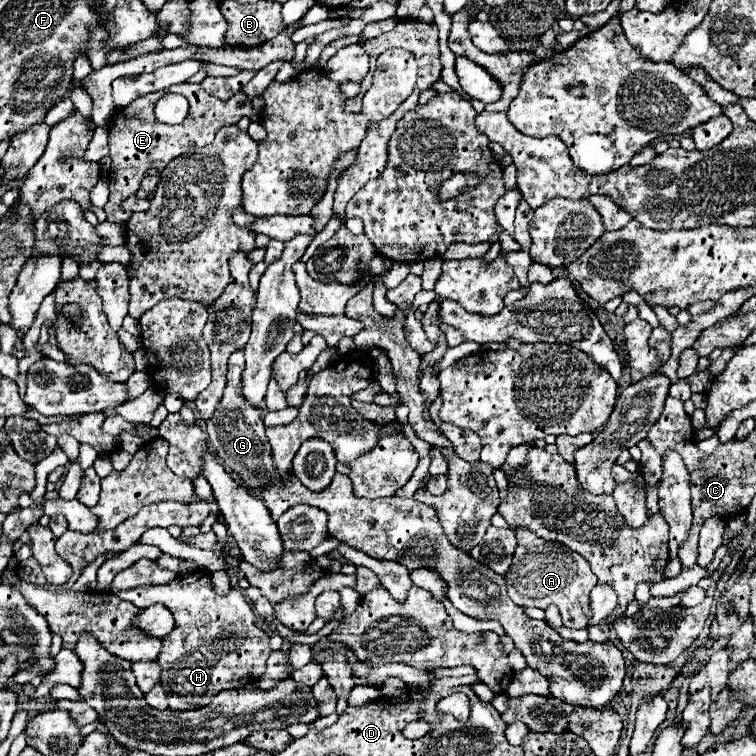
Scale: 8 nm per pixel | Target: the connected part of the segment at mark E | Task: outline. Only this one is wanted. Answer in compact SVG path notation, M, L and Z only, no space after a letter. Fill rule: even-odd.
M191 84L172 85L172 92L182 94L190 104L186 120L182 124L178 124L178 126L160 124L154 118L154 106L156 106L158 98L162 96L162 92L148 94L148 98L136 100L128 108L122 108L122 110L118 110L114 114L114 122L110 126L110 158L112 158L112 168L110 168L110 178L108 178L108 182L110 182L110 198L108 198L106 206L104 206L106 218L110 222L130 220L132 212L122 212L120 204L128 196L136 194L146 170L150 170L150 168L162 170L162 168L166 168L166 164L172 158L182 156L182 154L190 154L190 152L194 152L194 150L198 150L202 146L212 144L218 128L222 128L224 124L236 124L244 116L248 116L250 122L258 120L258 114L254 112L252 102L242 92L234 94L228 102L222 102L222 100L210 96L204 88L195 88L195 85Z

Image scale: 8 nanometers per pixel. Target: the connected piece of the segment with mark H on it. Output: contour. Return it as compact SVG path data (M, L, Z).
M198 570L194 574L180 574L162 586L122 590L118 596L130 600L140 609L162 604L176 620L174 630L162 638L158 656L158 664L162 666L160 684L166 688L172 710L204 708L218 692L244 688L248 682L254 682L264 674L266 660L272 652L270 636L260 628L258 616L240 588L232 588L230 594L220 596L212 588L210 576Z

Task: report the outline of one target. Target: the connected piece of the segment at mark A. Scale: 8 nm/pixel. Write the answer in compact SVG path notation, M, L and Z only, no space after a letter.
M516 528L518 548L512 558L512 566L506 572L508 596L522 608L536 606L546 610L548 606L558 606L562 614L562 624L568 628L586 628L592 610L590 610L590 590L596 586L596 574L590 570L590 564L570 548L558 542L548 542L538 538L528 528Z

